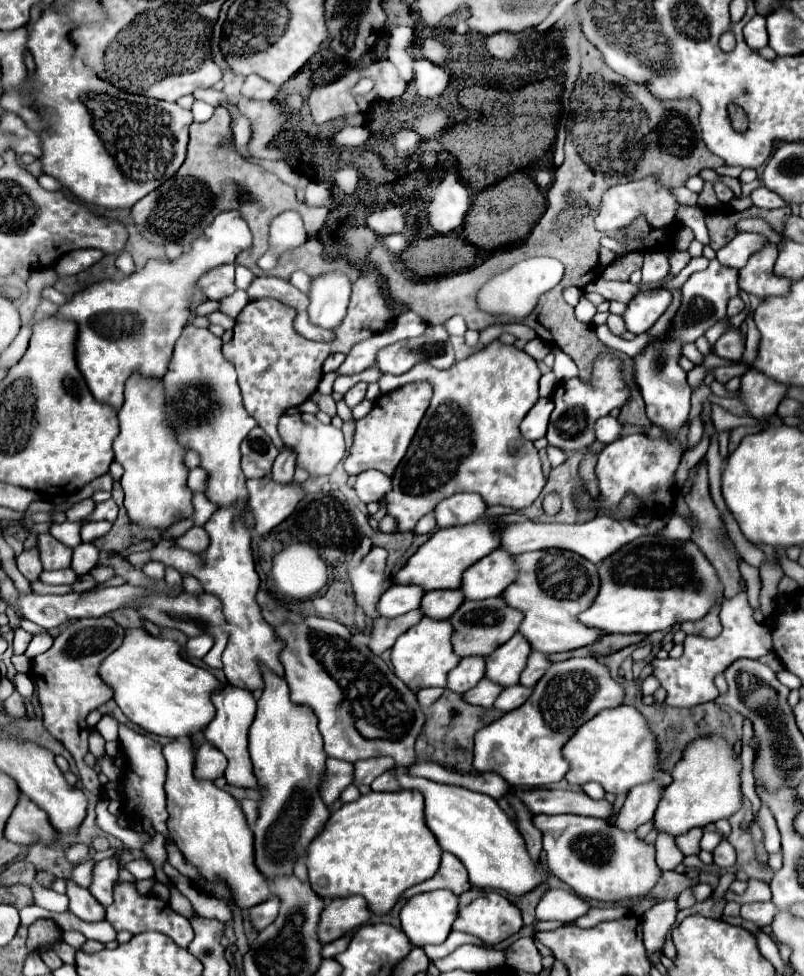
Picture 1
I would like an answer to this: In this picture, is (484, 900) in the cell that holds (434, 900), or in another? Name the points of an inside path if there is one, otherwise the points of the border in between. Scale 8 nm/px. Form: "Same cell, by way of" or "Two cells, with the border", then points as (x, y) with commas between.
Two cells, with the border (452, 930), (453, 923), (457, 920), (459, 914), (460, 896)

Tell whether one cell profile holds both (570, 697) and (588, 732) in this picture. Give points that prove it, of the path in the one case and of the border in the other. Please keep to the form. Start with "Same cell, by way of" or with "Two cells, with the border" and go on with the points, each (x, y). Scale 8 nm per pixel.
Two cells, with the border (564, 746), (583, 723), (588, 723), (589, 719), (607, 709)

